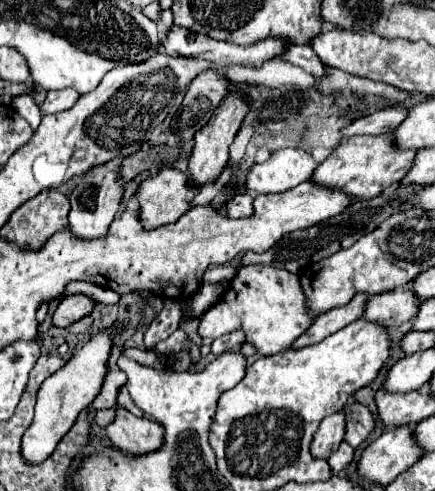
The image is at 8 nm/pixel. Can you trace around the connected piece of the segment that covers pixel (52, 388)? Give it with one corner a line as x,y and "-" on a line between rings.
104,331
92,337
62,369
58,369
54,375
50,375
42,383
38,391
34,419
22,435
22,459
26,463
36,465
36,463
46,461
56,449
58,441
70,431
80,411
86,409
94,401
94,397
100,393
100,387
106,375
106,361
108,361
110,349
112,349
112,333

